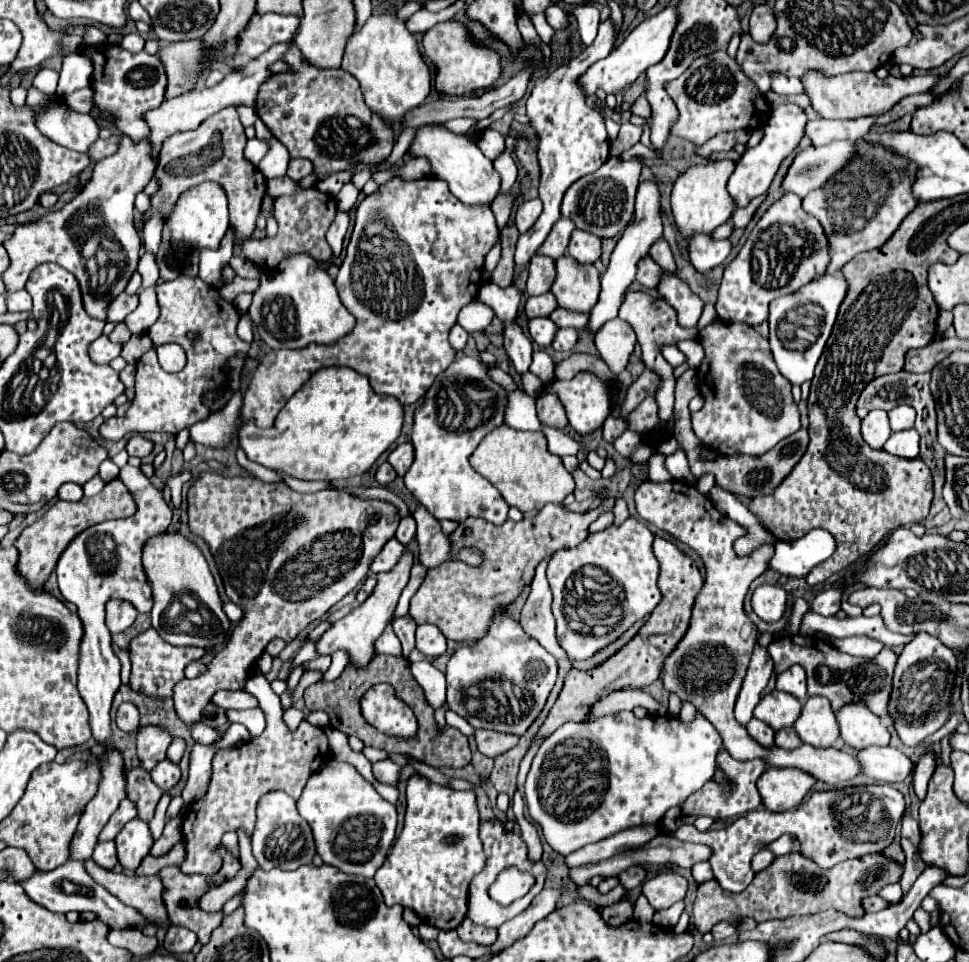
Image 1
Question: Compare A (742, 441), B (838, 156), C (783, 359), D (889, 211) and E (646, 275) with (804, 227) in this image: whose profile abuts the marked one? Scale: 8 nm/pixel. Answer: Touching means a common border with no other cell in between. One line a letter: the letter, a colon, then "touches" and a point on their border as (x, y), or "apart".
A: touches (736, 322)
B: touches (794, 193)
C: touches (791, 293)
D: touches (824, 230)
E: apart

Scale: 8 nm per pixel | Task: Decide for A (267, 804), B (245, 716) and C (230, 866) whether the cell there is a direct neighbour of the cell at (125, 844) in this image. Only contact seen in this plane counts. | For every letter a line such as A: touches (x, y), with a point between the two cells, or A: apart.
A: apart
B: apart
C: apart

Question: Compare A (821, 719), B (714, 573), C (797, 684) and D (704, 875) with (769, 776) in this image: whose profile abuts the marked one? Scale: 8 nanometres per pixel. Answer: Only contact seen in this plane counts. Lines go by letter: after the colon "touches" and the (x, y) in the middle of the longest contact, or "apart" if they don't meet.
A: apart
B: touches (796, 767)
C: apart
D: apart

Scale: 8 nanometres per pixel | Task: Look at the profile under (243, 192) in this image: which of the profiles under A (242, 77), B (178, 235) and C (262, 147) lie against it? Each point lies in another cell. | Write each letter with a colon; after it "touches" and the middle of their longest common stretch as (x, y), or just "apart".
A: touches (192, 129)
B: touches (200, 183)
C: touches (245, 156)

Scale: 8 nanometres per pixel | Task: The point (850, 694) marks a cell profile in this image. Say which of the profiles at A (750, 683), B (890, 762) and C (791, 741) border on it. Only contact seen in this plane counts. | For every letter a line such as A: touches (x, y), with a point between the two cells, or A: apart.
A: touches (772, 657)
B: apart
C: apart

